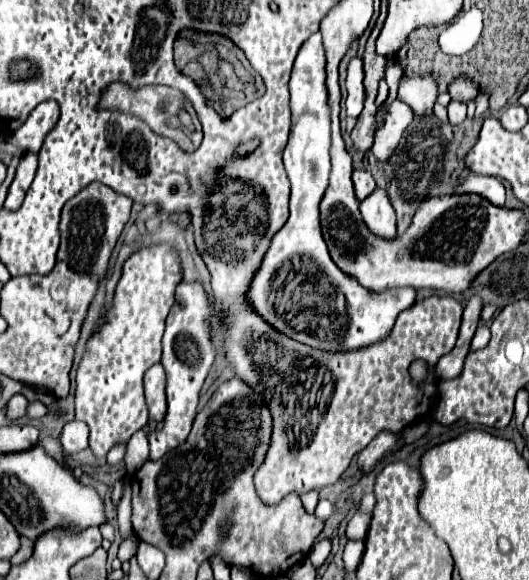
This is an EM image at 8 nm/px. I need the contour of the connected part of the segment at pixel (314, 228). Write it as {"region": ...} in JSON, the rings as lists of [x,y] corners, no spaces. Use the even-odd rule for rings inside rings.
{"region":[[[312,34],[298,50],[294,60],[292,78],[290,78],[290,108],[292,108],[292,130],[290,140],[284,150],[284,166],[292,184],[290,196],[290,218],[274,236],[264,262],[250,284],[250,302],[252,306],[280,332],[290,338],[314,346],[326,352],[350,352],[368,348],[376,342],[382,342],[390,336],[396,316],[410,308],[416,300],[414,288],[392,288],[384,292],[366,290],[354,276],[342,272],[334,260],[330,258],[328,246],[320,232],[318,204],[328,186],[328,174],[331,170],[328,150],[331,146],[331,119],[328,104],[326,104],[326,58],[322,46],[322,34]],[[296,258],[306,258],[306,270],[310,266],[310,276],[290,274],[290,302],[292,310],[296,310],[294,324],[286,322],[286,316],[280,316],[274,302],[276,292],[272,290],[272,282],[276,272],[286,264],[290,266]]]}

